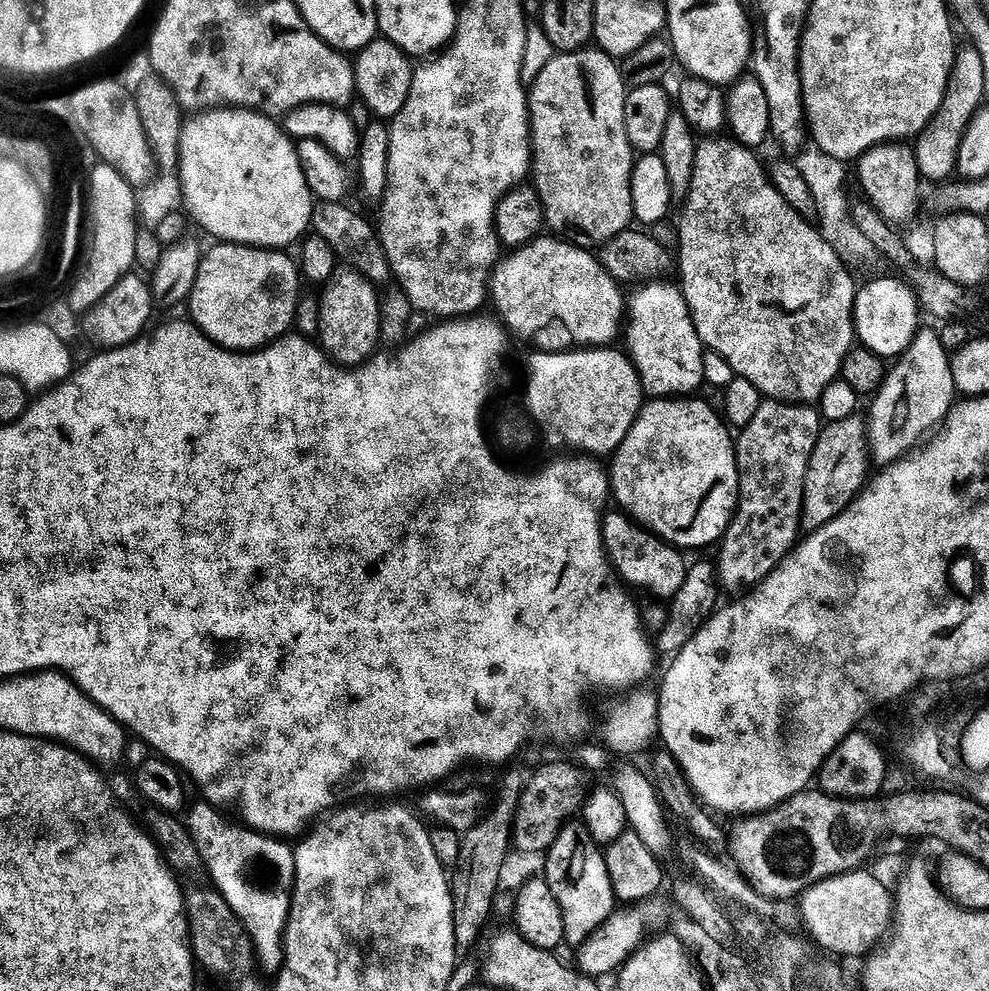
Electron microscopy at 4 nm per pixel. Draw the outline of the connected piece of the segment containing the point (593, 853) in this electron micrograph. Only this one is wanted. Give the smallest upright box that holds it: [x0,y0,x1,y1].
[543,822,618,946]

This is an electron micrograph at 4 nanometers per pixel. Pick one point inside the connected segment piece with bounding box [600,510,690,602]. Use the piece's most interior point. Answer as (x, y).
(638, 556)

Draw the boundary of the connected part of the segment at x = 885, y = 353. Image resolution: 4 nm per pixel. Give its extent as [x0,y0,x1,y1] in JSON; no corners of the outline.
[854,279,922,358]

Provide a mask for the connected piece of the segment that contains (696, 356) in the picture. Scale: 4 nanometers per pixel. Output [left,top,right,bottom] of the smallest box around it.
[622,282,704,398]

